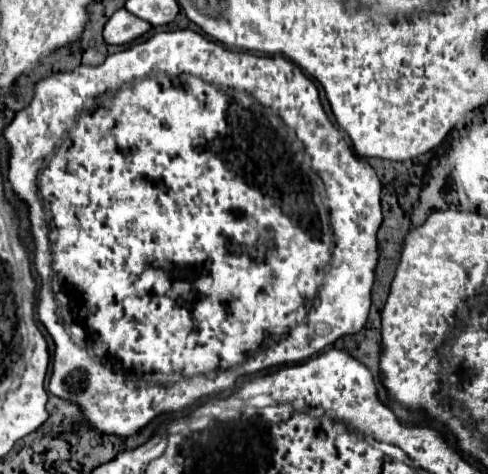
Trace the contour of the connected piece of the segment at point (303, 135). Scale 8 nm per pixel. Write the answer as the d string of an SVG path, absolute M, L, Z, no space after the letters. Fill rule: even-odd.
M192 29L156 33L142 43L136 43L120 53L110 55L98 67L82 65L82 67L76 67L74 71L56 73L52 77L38 81L36 95L34 95L32 103L26 109L16 113L14 121L4 129L4 137L10 145L8 181L14 189L14 193L22 201L26 201L28 209L30 209L32 239L35 248L33 249L35 269L37 271L36 267L40 267L37 273L44 277L46 289L54 277L60 281L62 295L68 299L66 309L64 309L64 317L70 317L76 325L80 325L84 329L82 345L76 345L74 339L68 335L62 317L56 313L58 311L56 301L54 299L40 299L38 301L38 317L56 343L54 369L52 369L48 389L50 389L50 393L54 393L58 397L78 403L80 409L84 411L86 419L98 431L122 435L122 437L134 435L144 425L148 425L154 417L158 417L160 413L180 411L184 407L190 407L196 399L200 399L204 395L228 391L234 387L236 379L246 373L256 373L256 371L272 367L272 365L304 361L304 359L320 353L326 345L334 343L338 337L348 335L348 333L356 333L364 327L364 323L368 319L368 311L370 311L370 289L372 289L372 281L374 281L374 267L378 261L376 231L382 223L380 181L378 181L374 169L368 165L368 161L364 157L358 157L354 153L352 145L342 135L342 131L338 131L332 125L332 121L328 119L328 115L322 109L316 85L290 59L262 57L262 55L254 55L248 51L232 51L220 43L214 43L214 41L202 37L200 33L196 33ZM324 194L328 197L327 209L324 205ZM34 211L42 211L44 221L40 220L40 215L34 217L32 215ZM330 227L332 227L334 241L336 241L336 247L332 251L332 259L330 259L330 243L332 243ZM328 259L330 259L330 271L326 273ZM310 269L312 269L312 273L316 273L316 277L306 277L306 273L310 273Z

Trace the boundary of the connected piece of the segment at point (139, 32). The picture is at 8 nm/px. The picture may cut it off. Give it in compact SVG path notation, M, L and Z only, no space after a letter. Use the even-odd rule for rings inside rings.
M118 9L104 27L104 41L110 45L126 45L142 37L146 31L150 31L152 25L144 19L138 19L126 9Z

